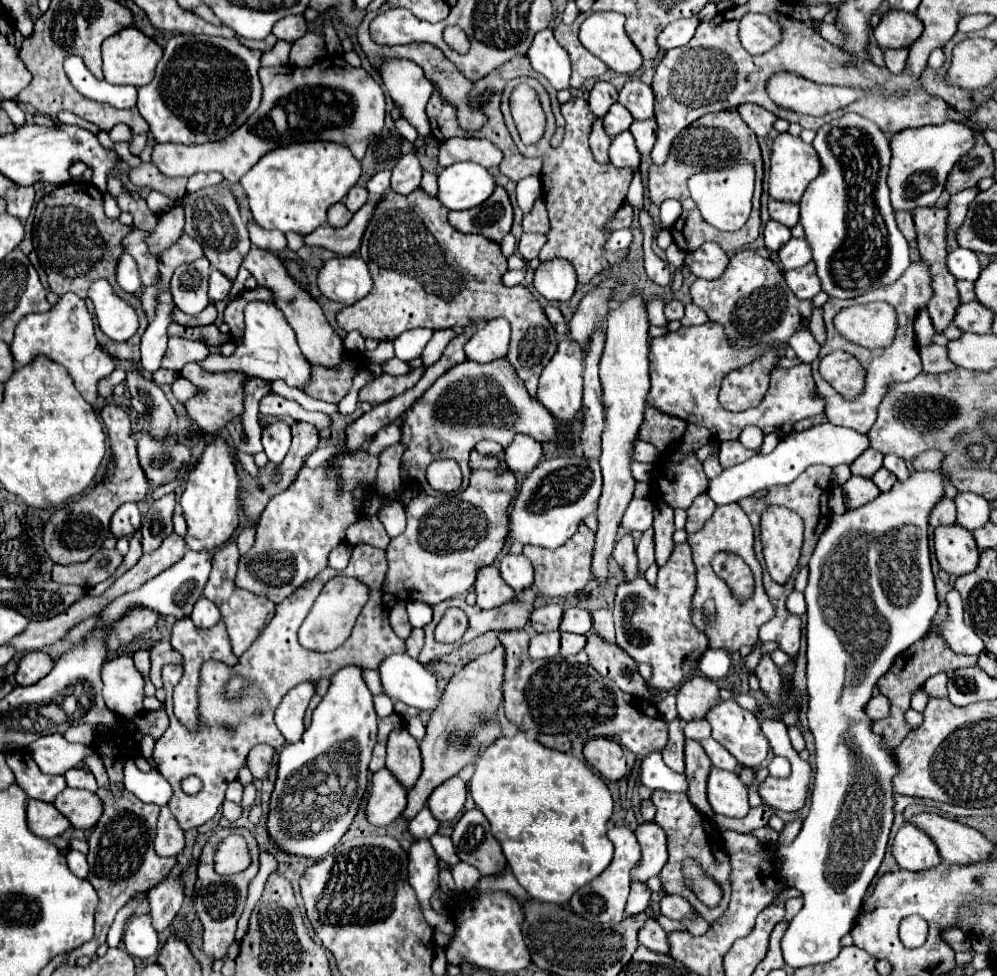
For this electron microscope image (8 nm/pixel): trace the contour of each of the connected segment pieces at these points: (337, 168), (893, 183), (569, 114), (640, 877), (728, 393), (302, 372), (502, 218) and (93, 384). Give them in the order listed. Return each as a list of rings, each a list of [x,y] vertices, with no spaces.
[[[293,143],[263,155],[261,161],[241,177],[241,187],[249,197],[253,219],[263,229],[309,235],[327,223],[327,209],[349,193],[359,175],[361,163],[339,143]]]
[[[945,121],[941,125],[927,125],[919,129],[907,129],[891,135],[891,169],[887,185],[891,189],[891,203],[895,211],[913,211],[915,207],[931,207],[945,189],[947,177],[961,155],[969,153],[975,145],[975,131],[963,123]]]
[[[573,97],[563,103],[565,117],[565,137],[559,147],[539,147],[537,151],[543,157],[541,169],[541,185],[543,185],[543,203],[547,207],[550,230],[546,234],[547,241],[542,247],[538,258],[541,262],[555,258],[567,259],[575,271],[579,283],[589,283],[593,275],[601,273],[609,265],[619,263],[627,251],[609,253],[603,249],[607,241],[605,223],[611,215],[621,207],[627,195],[627,187],[633,179],[633,169],[617,169],[607,163],[601,165],[593,159],[589,146],[591,125],[595,115],[589,111],[589,105],[583,97]]]
[[[641,823],[635,831],[637,841],[641,845],[641,859],[633,867],[631,879],[633,881],[649,881],[651,877],[659,875],[667,861],[667,845],[665,833],[655,823]]]
[[[769,351],[759,361],[743,369],[731,371],[721,385],[719,403],[731,411],[745,411],[757,407],[769,387],[769,371],[775,363],[773,357],[777,355]]]
[[[251,301],[245,307],[245,335],[241,345],[237,345],[237,351],[231,357],[223,357],[221,353],[209,353],[203,361],[197,361],[201,369],[209,373],[221,373],[221,371],[243,371],[253,377],[261,377],[265,381],[277,381],[283,379],[287,385],[303,389],[309,375],[311,365],[301,357],[301,349],[297,345],[297,337],[291,329],[291,325],[285,321],[285,315],[281,309],[277,309],[273,303],[267,301]]]
[[[497,187],[485,205],[477,205],[477,209],[465,209],[465,213],[449,213],[449,223],[463,233],[479,233],[499,243],[511,231],[513,223],[513,207],[507,191]]]
[[[75,293],[61,295],[61,299],[47,313],[31,313],[29,317],[23,317],[15,329],[11,351],[19,365],[29,365],[37,355],[45,355],[53,363],[69,369],[75,379],[77,391],[91,405],[99,397],[97,383],[109,377],[115,369],[115,359],[95,339],[93,315],[89,313],[85,299],[77,297]]]

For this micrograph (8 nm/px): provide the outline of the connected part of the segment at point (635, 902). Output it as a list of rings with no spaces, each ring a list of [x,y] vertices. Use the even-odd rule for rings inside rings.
[[[631,883],[631,893],[629,893],[629,899],[627,899],[625,913],[627,915],[643,913],[649,905],[649,897],[651,897],[651,891],[645,883]]]

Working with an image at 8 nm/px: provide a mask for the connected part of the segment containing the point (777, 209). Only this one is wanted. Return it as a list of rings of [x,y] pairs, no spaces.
[[[771,199],[769,201],[769,215],[771,215],[771,219],[775,219],[791,229],[799,221],[799,205],[797,203],[781,203],[781,201]]]

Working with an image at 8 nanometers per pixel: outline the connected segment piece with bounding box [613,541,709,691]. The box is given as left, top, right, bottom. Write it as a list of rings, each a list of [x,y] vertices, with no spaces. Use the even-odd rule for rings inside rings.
[[[689,543],[675,547],[667,565],[659,567],[657,583],[649,585],[645,577],[633,583],[621,583],[615,595],[615,629],[617,645],[625,649],[635,661],[649,663],[653,677],[649,689],[667,689],[681,685],[687,677],[697,673],[701,655],[709,649],[709,639],[693,625],[693,593],[695,593],[695,565]]]

